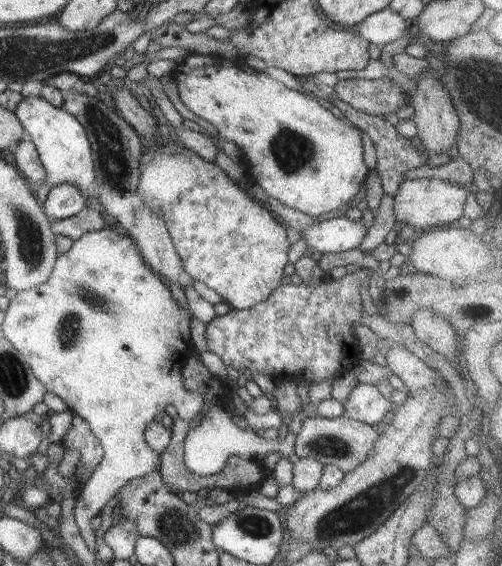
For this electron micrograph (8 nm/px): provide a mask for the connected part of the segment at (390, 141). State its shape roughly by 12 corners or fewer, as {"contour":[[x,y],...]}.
{"contour":[[342,102],[330,104],[368,134],[383,194],[394,196],[404,173],[425,164],[414,140],[383,116]]}

